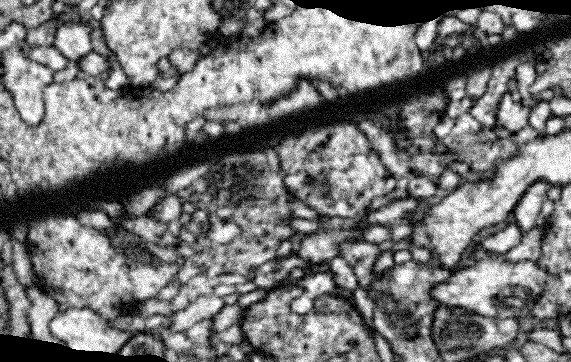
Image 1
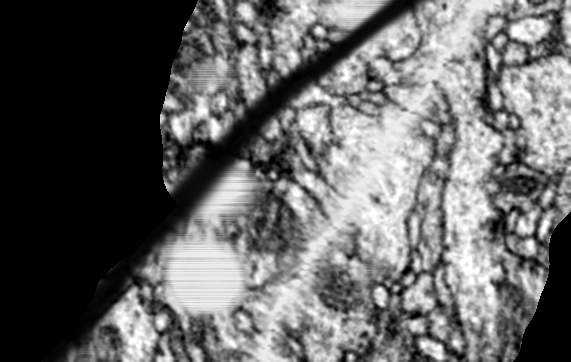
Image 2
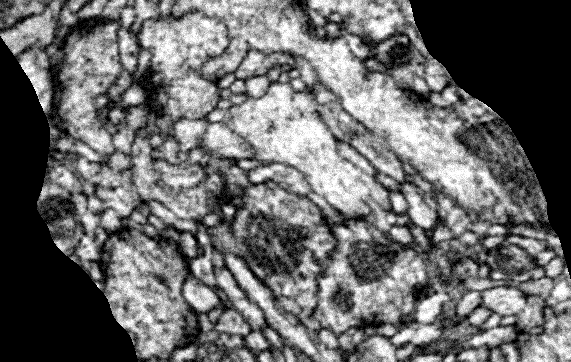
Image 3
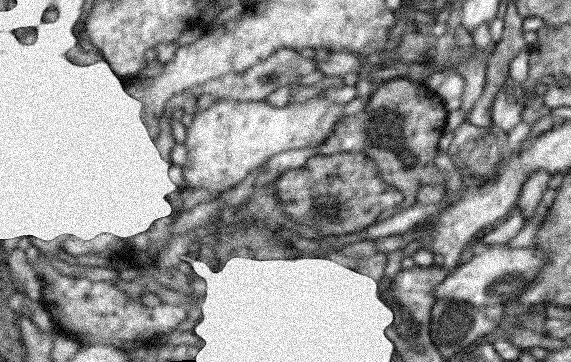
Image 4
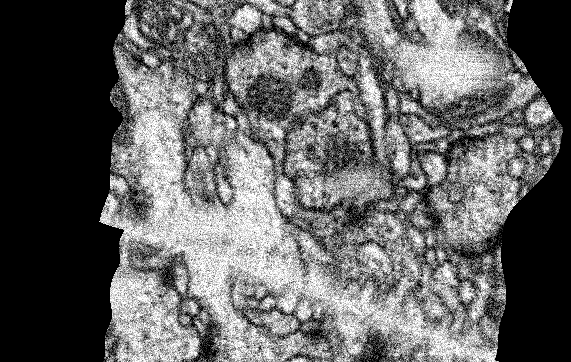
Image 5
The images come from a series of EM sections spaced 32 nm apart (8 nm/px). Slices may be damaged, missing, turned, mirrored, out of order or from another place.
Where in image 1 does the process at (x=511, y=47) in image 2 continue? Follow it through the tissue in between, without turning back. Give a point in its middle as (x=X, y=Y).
(x=94, y=65)

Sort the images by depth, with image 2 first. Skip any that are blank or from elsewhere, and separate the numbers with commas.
2, 3, 5, 4, 1

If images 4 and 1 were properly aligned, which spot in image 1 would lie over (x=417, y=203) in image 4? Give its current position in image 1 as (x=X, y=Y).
(x=409, y=193)

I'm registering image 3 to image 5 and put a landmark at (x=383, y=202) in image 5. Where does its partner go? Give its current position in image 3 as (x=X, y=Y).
(x=209, y=225)

